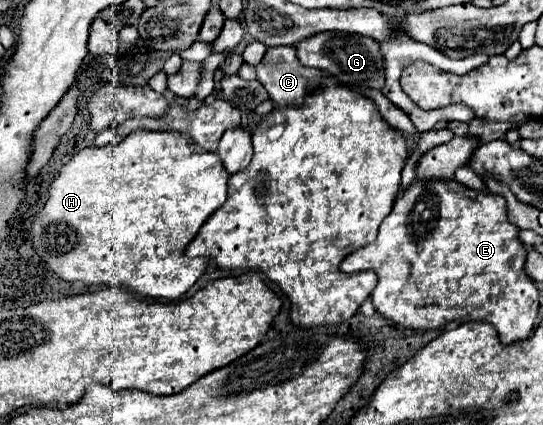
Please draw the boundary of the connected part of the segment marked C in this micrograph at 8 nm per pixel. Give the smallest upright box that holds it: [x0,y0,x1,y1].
[256,46,330,106]

